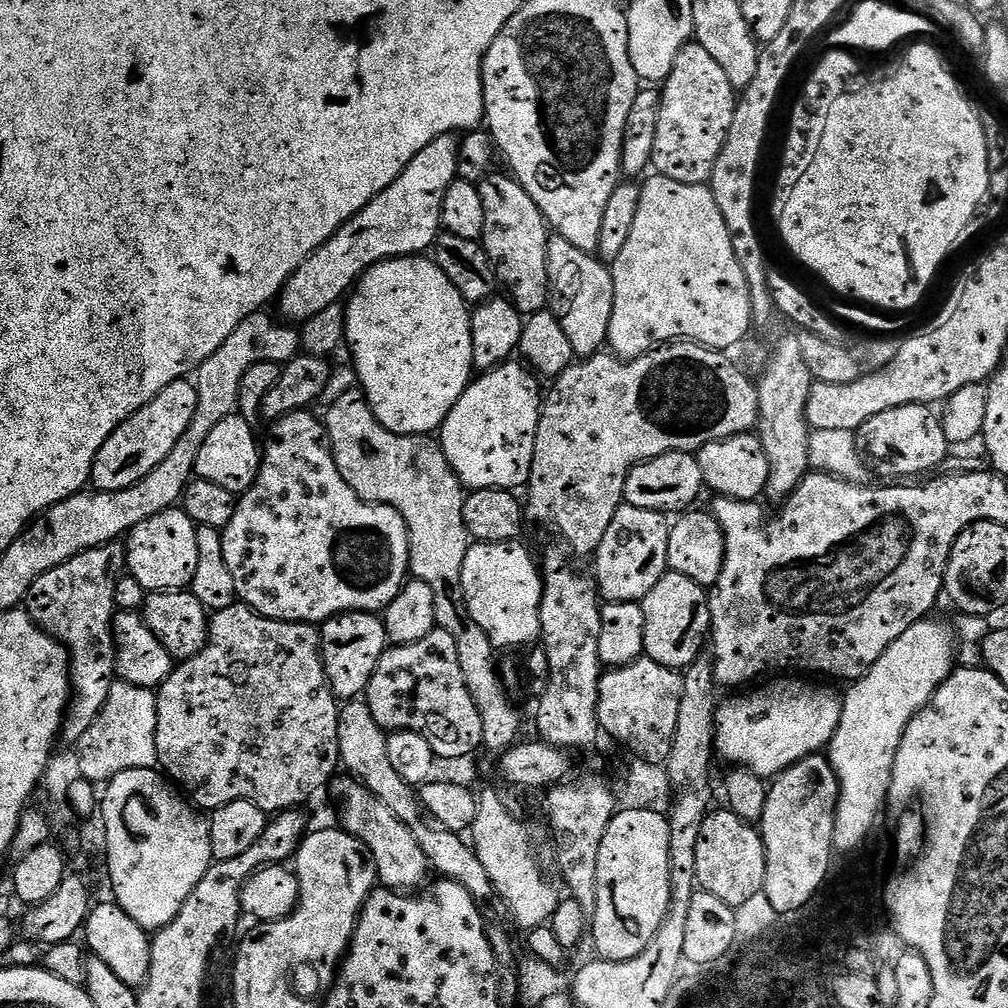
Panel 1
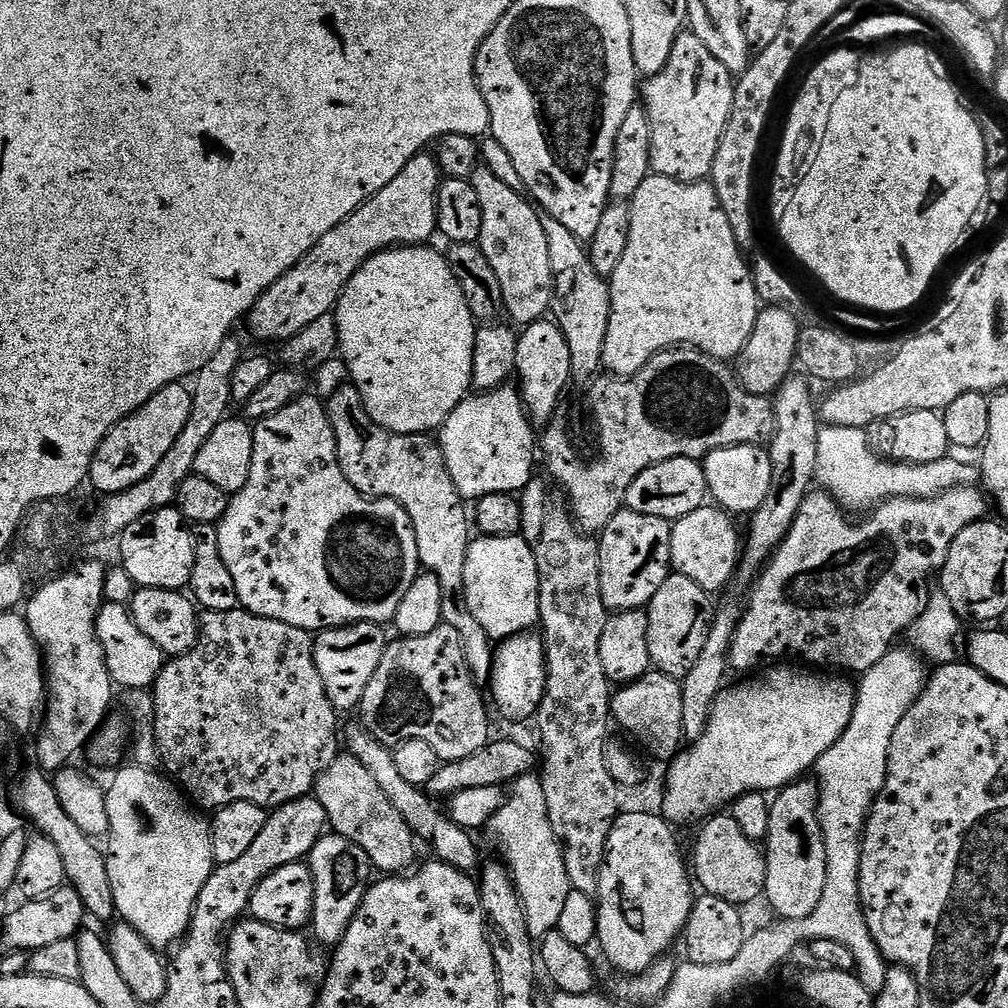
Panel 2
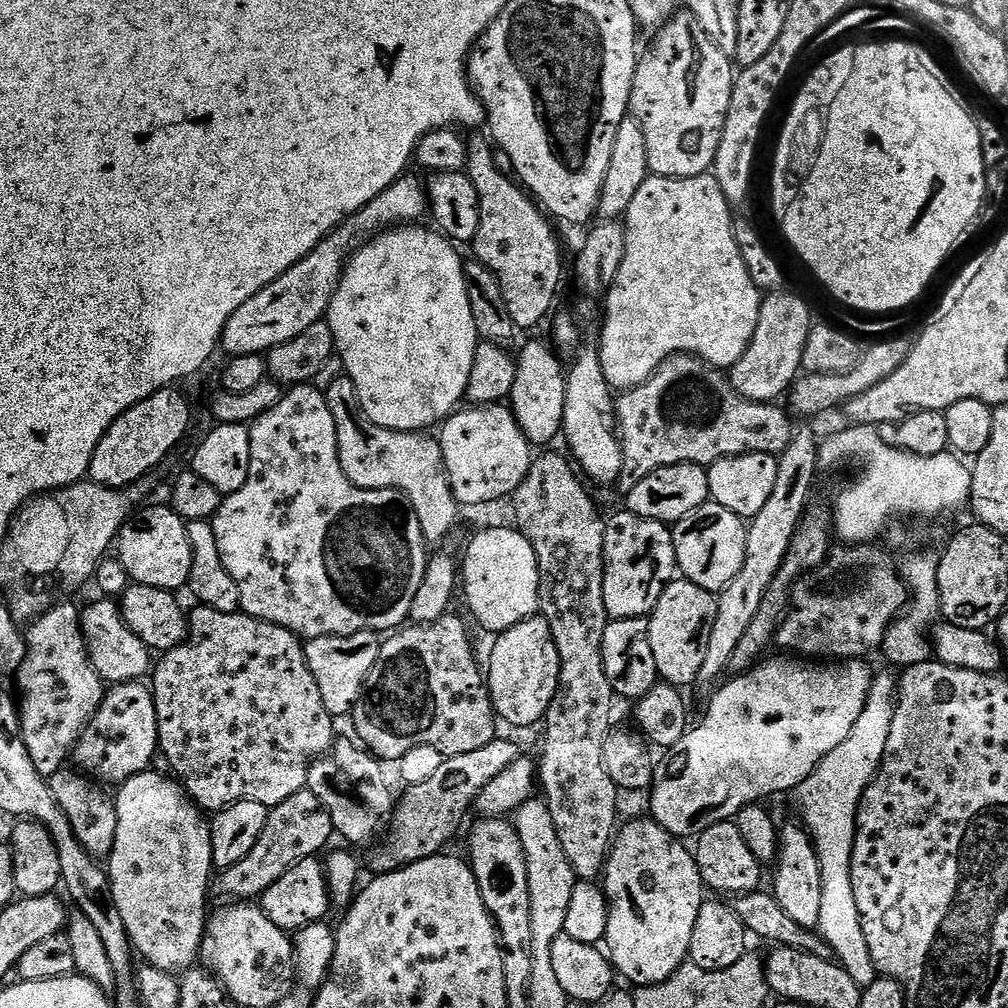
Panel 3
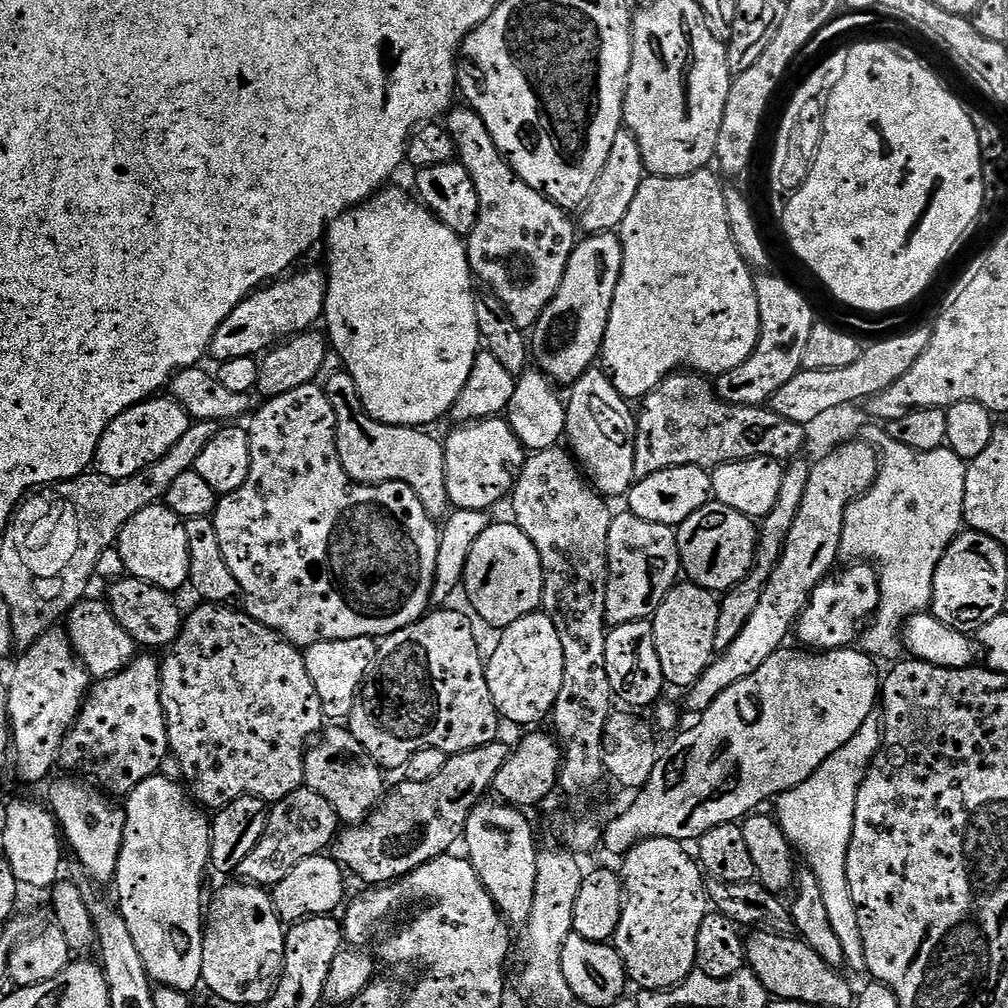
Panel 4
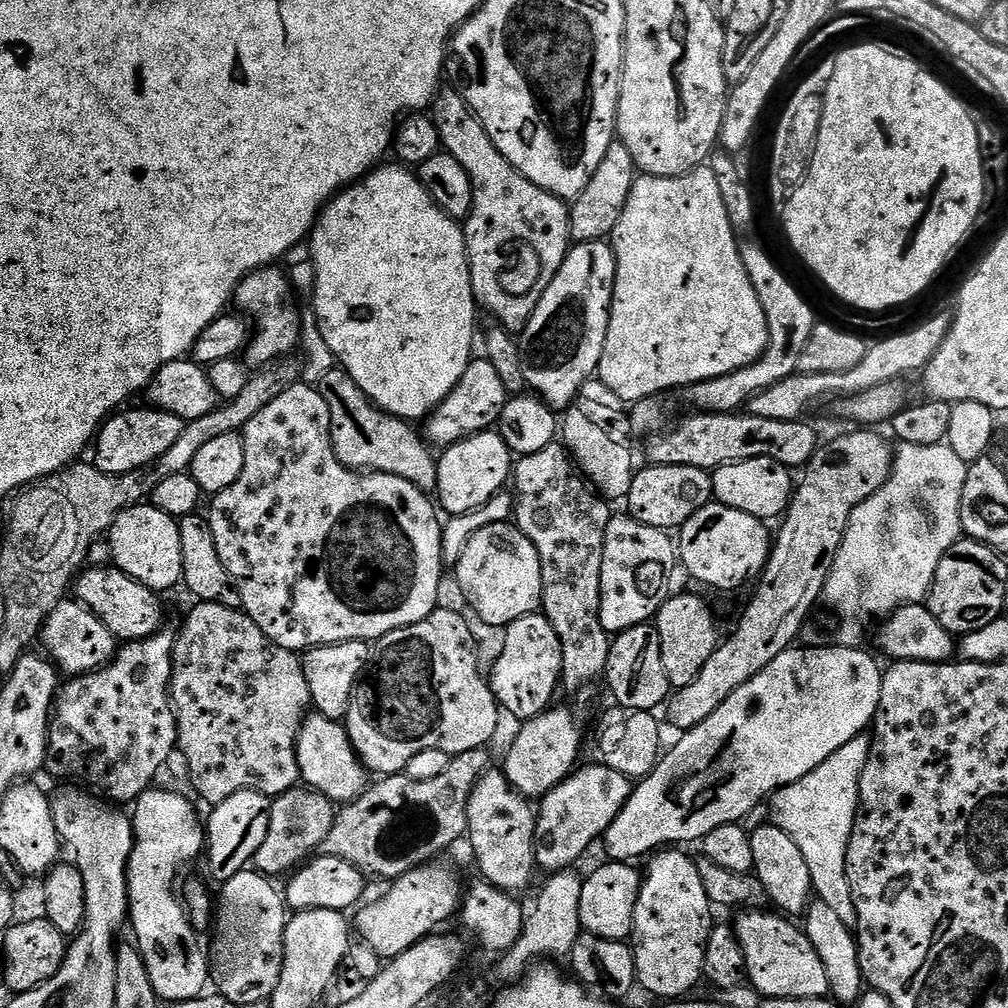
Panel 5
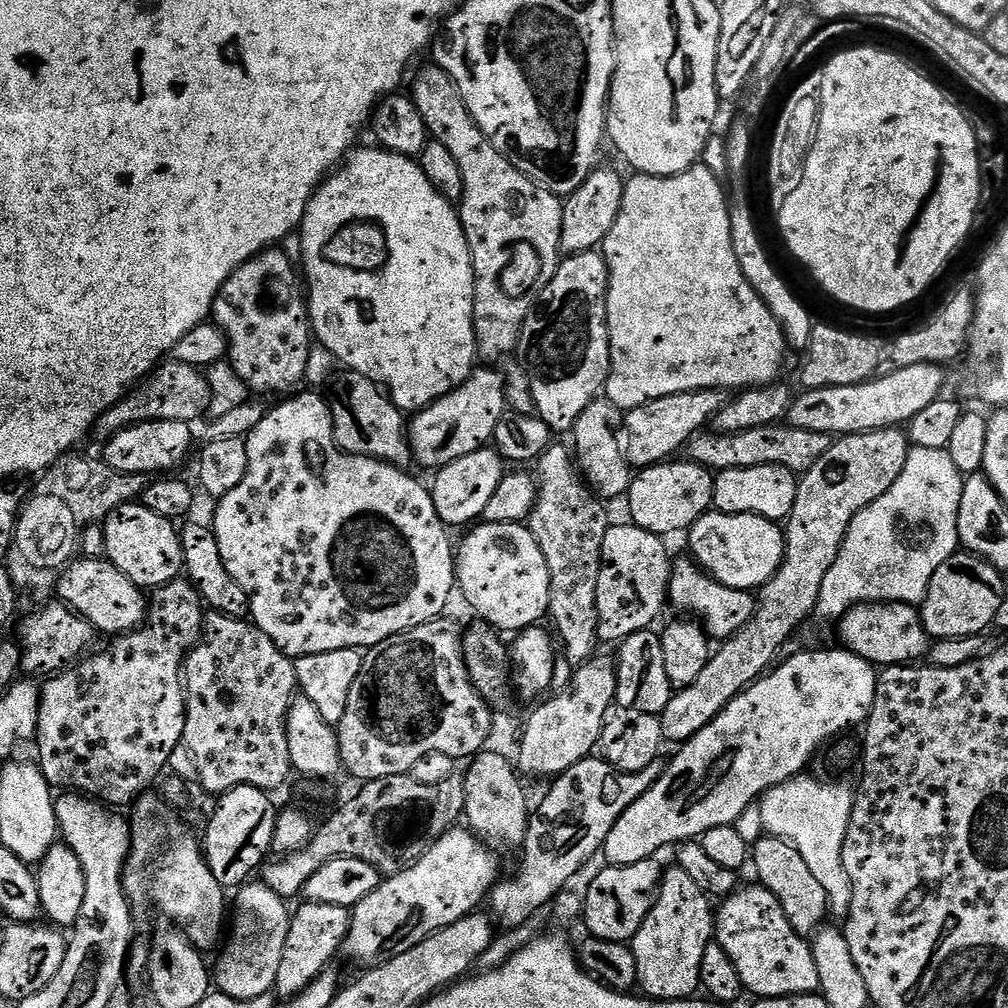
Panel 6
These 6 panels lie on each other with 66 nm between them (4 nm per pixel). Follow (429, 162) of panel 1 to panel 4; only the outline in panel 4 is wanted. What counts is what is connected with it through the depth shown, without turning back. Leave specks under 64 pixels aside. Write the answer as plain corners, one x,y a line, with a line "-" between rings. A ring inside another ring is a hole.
312,268
309,272
300,272
297,276
291,276
277,279
275,282
261,287
253,292
251,296
245,298
237,308
230,310
226,322
222,322
222,326
218,326
218,330
212,339
211,359
214,358
216,362
223,362
234,358
246,358
247,356
259,357
261,354
268,352
277,342
294,337
297,334
307,333
315,325
312,323
315,320
317,323
323,317
326,290
328,289
327,275
321,269
319,272
318,269

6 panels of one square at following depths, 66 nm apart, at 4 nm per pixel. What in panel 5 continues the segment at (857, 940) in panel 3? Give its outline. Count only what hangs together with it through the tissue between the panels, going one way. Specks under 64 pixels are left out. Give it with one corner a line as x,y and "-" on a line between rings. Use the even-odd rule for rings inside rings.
861,734
842,750
830,754
822,766
810,770
806,778
785,788
779,788
770,797
771,823
777,824
802,850
806,866
810,866
813,893
832,907
842,922
852,926
856,923
854,898
850,882
846,878
846,850
852,827
856,821
856,808
860,804
860,779
866,770
866,758
872,745
871,735

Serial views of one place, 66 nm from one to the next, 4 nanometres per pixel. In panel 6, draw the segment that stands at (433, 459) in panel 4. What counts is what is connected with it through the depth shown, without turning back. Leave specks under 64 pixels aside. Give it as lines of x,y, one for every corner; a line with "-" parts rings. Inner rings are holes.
336,370
328,379
326,399
332,411
336,445
344,452
351,456
373,456
375,460
384,460
402,469
413,463
405,413
388,399
380,385
357,372

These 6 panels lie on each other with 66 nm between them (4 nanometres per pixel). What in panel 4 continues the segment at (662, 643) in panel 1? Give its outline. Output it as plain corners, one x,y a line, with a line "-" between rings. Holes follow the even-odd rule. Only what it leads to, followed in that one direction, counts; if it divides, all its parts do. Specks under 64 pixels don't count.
691,582
677,583
662,598
662,606
650,618
654,630
654,647
658,649
658,662
662,662
665,685
681,690
693,688
717,655
718,610
717,593

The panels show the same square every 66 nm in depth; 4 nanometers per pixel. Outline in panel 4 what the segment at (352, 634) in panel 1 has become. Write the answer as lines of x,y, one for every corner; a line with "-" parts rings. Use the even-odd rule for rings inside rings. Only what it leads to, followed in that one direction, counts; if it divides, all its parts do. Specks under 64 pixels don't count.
373,637
342,638
318,642
303,649
306,671
310,673
310,682
318,690
318,702
322,702
324,719
328,722
344,722
354,710
356,695
364,685
364,678
372,668
378,644

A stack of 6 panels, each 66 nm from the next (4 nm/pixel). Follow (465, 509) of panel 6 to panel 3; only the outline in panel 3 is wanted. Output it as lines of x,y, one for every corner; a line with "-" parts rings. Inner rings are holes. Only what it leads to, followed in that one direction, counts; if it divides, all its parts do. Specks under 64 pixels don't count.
503,403
464,406
443,421
440,430
440,449
457,504
492,504
503,496
511,497
522,486
534,448
522,434
511,407

